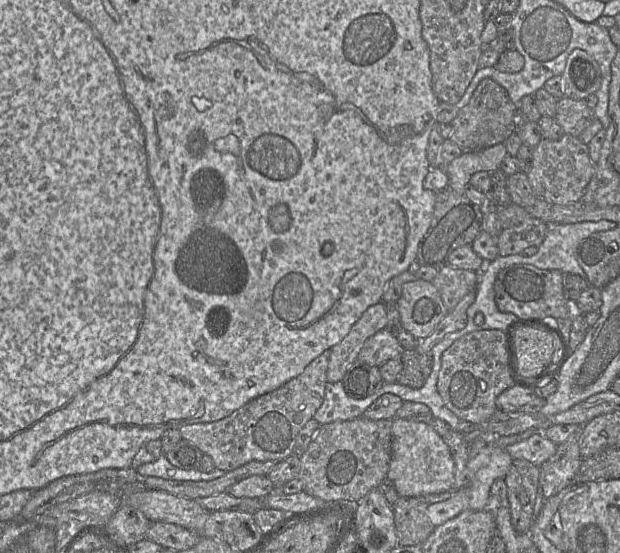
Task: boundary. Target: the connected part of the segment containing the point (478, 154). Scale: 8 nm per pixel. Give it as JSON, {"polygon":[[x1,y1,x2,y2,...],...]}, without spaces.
{"polygon":[[503,143,484,148,478,151,463,152,450,162,446,168,448,187,451,190,464,194,471,176,479,171,493,172,497,170,503,159,508,155]]}

